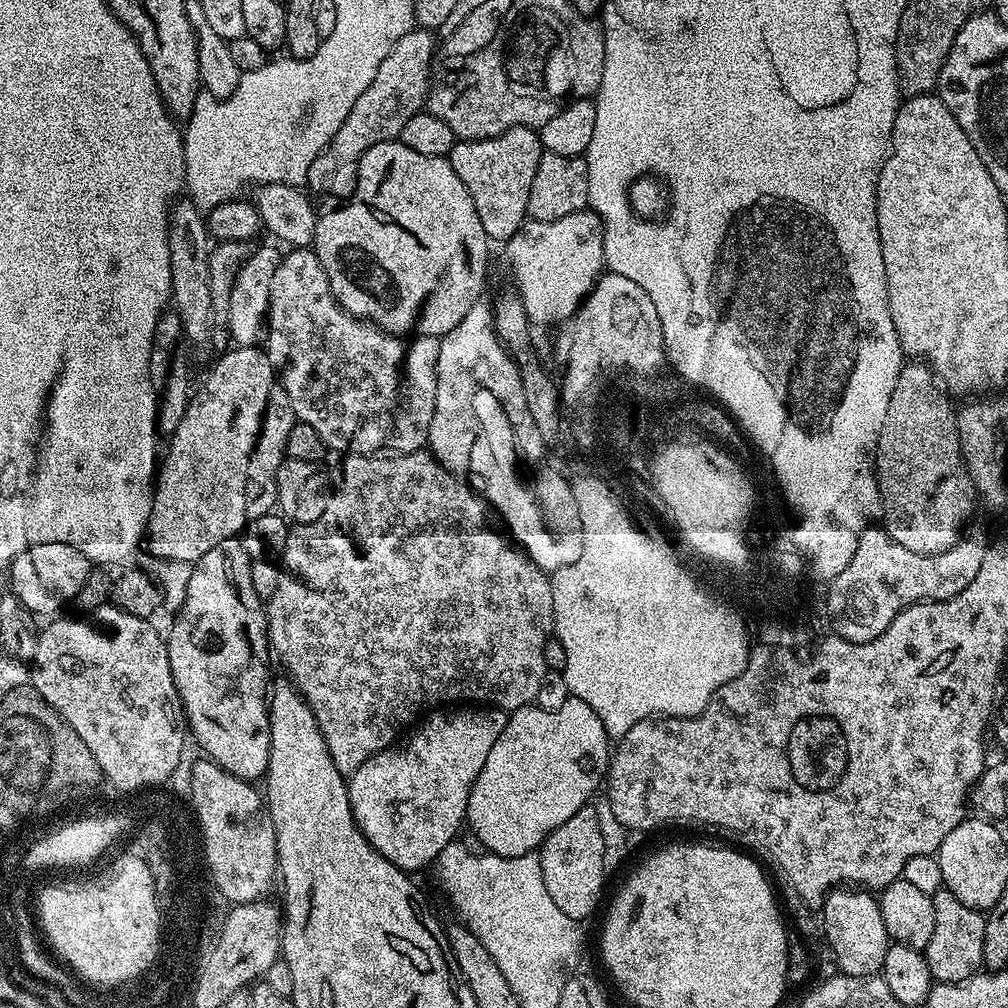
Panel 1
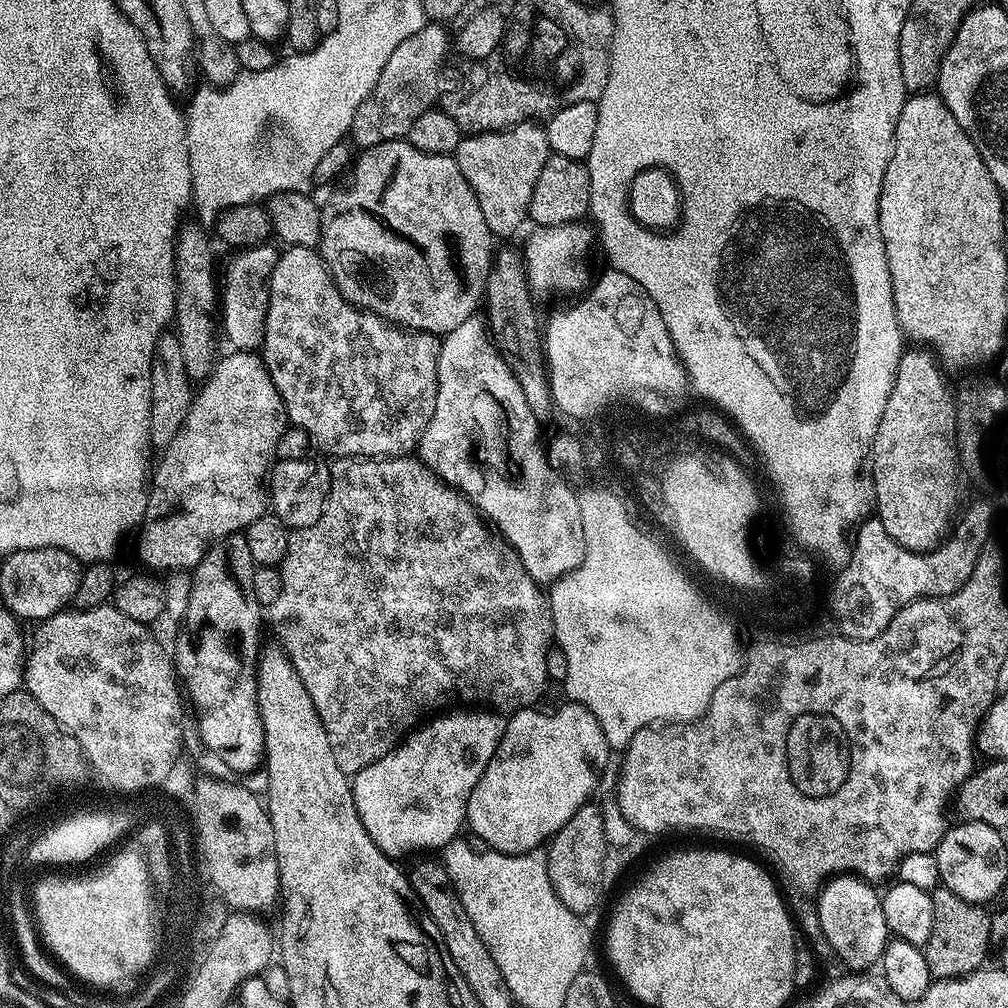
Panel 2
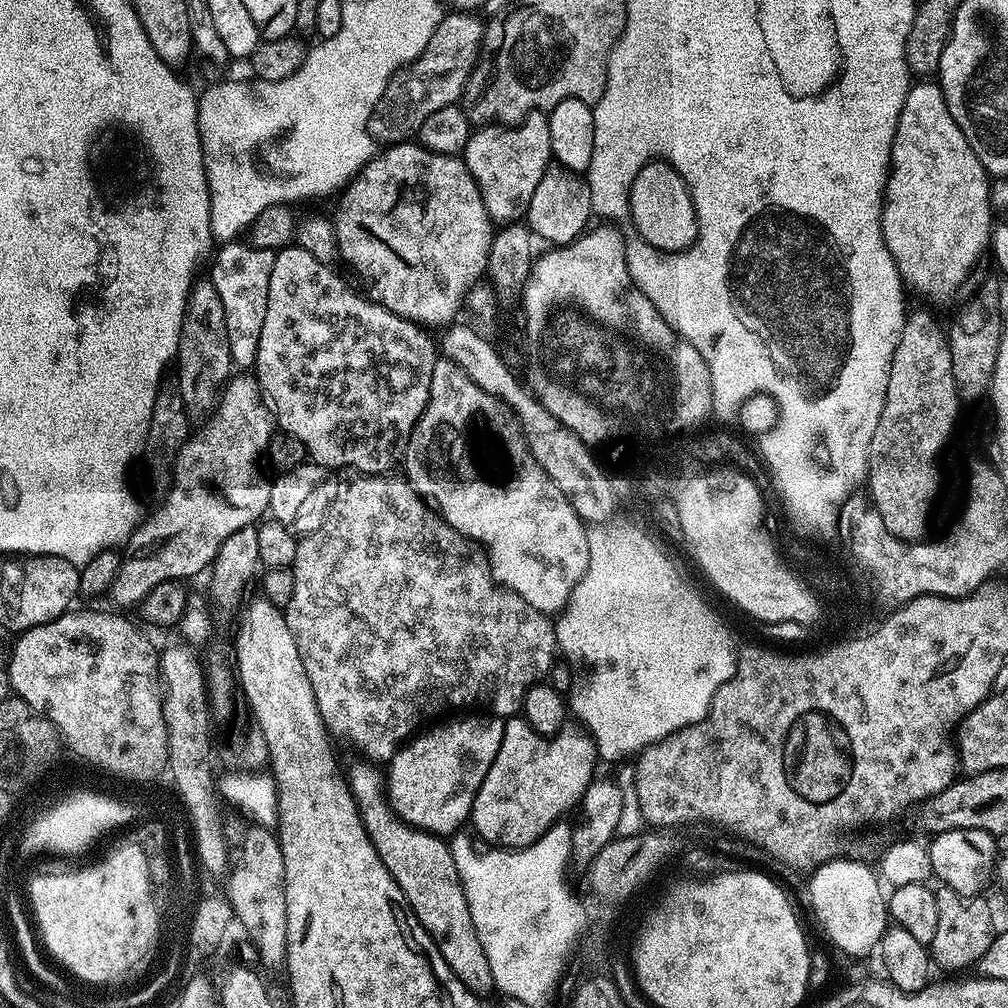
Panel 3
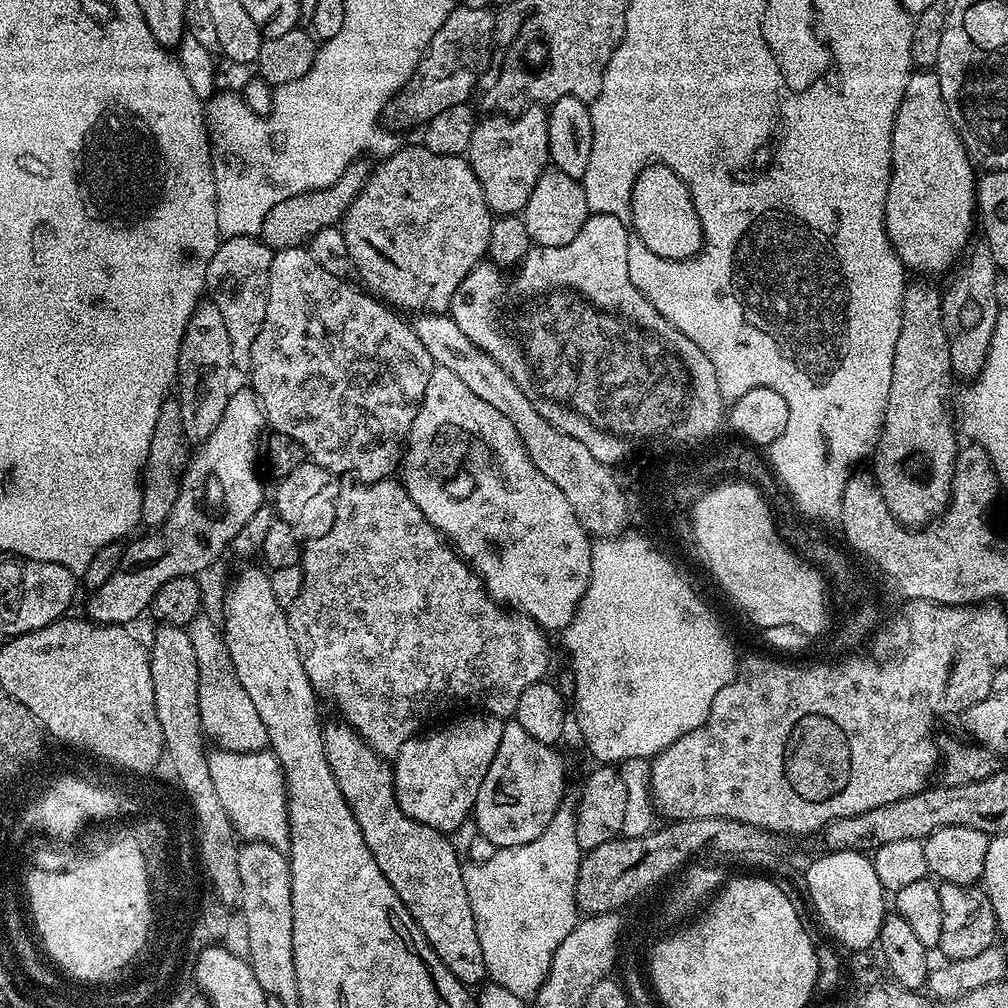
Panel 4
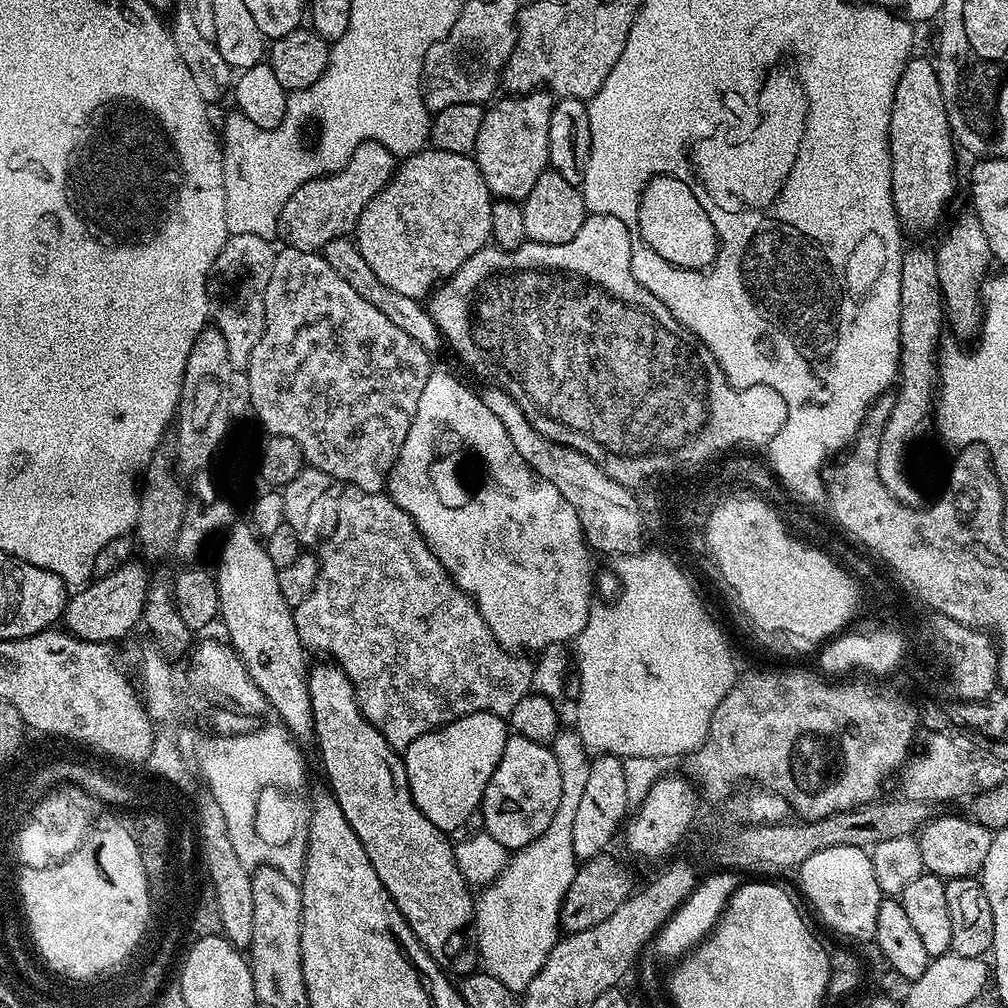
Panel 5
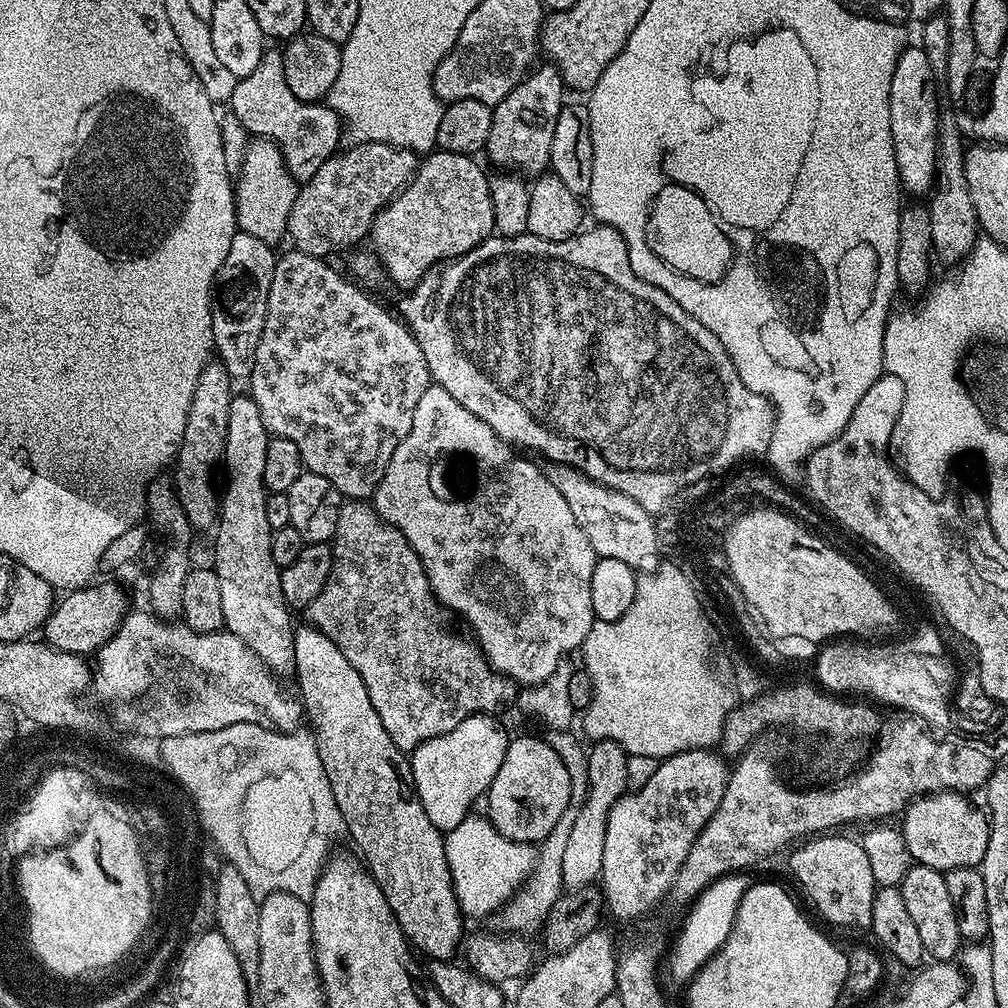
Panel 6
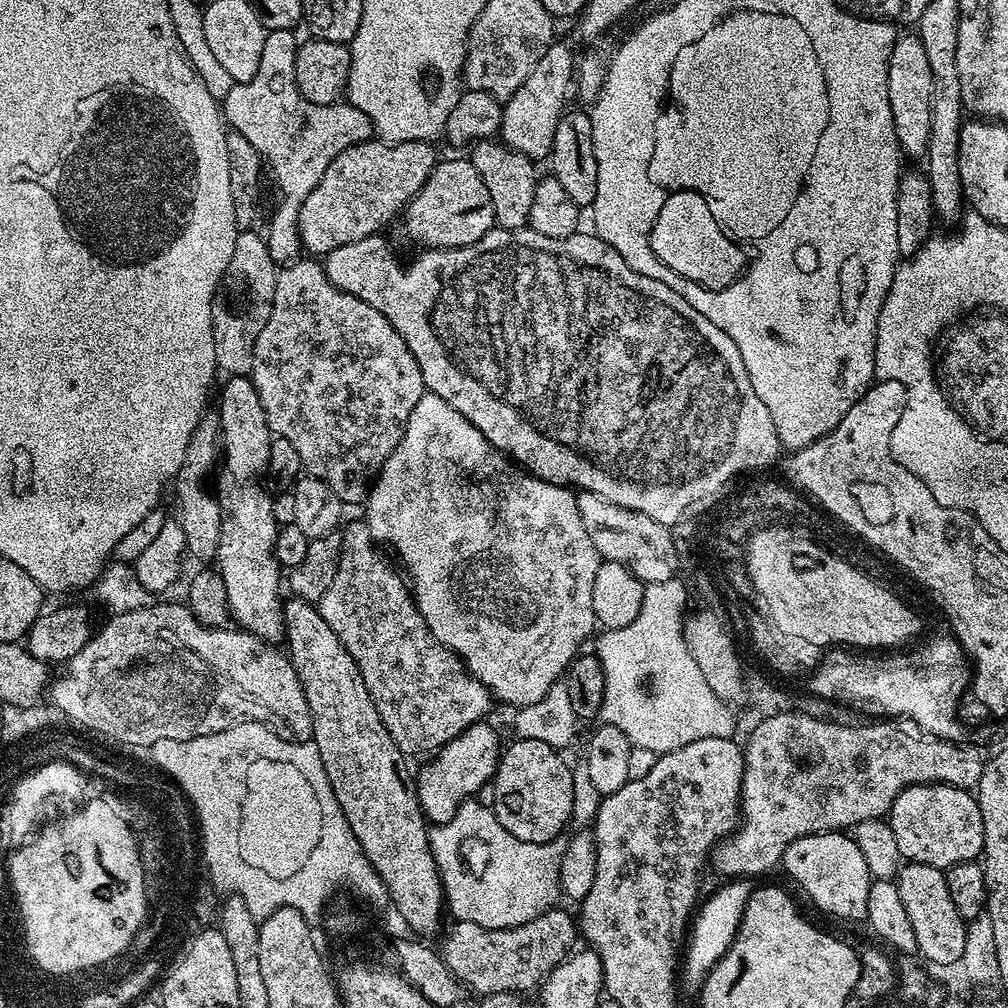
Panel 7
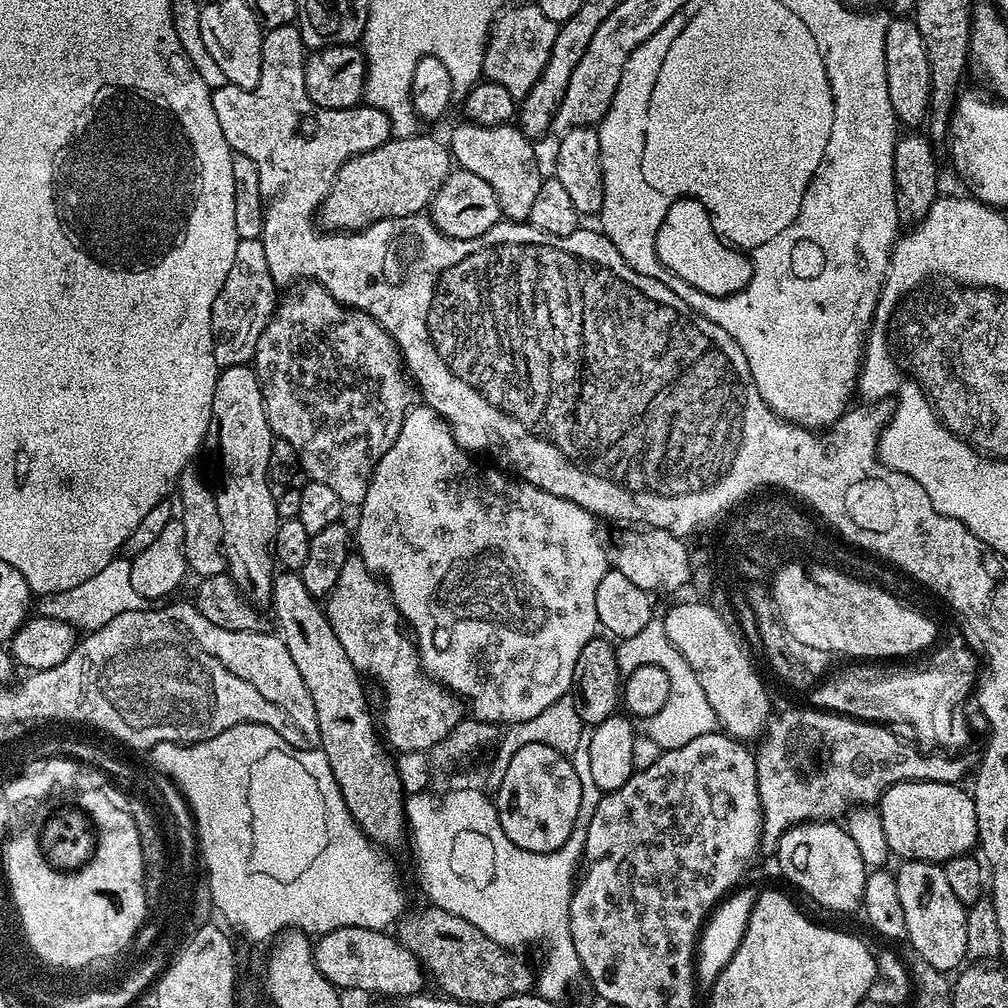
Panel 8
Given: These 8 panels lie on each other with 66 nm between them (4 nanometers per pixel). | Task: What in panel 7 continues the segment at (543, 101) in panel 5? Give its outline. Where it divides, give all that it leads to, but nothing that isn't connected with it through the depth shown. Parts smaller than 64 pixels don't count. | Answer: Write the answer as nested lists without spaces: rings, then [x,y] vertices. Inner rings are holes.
[[[554,42],[538,58],[538,66],[530,70],[526,82],[514,90],[514,94],[502,104],[502,122],[499,139],[508,148],[526,154],[534,162],[547,157],[554,146],[554,130],[558,130],[558,122],[564,117],[568,100],[568,88],[574,84],[574,60],[572,64],[572,48],[568,44]]]

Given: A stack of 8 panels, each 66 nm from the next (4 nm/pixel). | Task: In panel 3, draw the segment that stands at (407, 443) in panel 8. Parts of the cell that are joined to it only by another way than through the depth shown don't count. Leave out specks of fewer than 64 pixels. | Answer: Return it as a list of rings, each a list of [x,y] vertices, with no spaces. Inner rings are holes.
[[[440,358],[436,361],[434,378],[430,382],[428,405],[422,414],[422,418],[416,423],[410,434],[410,442],[404,451],[402,472],[408,483],[418,492],[430,498],[433,496],[440,502],[441,506],[439,505],[439,507],[442,509],[443,515],[455,524],[465,536],[486,549],[488,561],[492,565],[492,575],[496,577],[499,583],[519,593],[522,598],[526,598],[526,602],[530,602],[540,612],[556,614],[563,609],[574,590],[574,586],[584,577],[588,569],[590,550],[588,549],[588,528],[585,521],[580,519],[580,515],[574,510],[574,506],[566,498],[566,494],[562,494],[562,490],[558,490],[558,486],[554,486],[550,474],[546,474],[546,470],[542,470],[542,466],[538,466],[538,462],[532,457],[528,440],[524,437],[524,430],[520,425],[520,419],[512,412],[510,405],[500,400],[499,397],[490,395],[486,390],[482,390],[452,360]]]

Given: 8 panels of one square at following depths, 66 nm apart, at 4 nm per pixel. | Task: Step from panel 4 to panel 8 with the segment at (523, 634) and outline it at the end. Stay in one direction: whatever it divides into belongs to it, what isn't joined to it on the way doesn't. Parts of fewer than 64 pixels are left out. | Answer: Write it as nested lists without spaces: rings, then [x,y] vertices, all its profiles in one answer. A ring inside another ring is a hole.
[[[349,555],[346,566],[342,566],[338,582],[334,582],[326,597],[326,611],[338,642],[342,642],[342,650],[346,650],[357,672],[373,676],[384,691],[382,732],[397,753],[425,751],[442,742],[458,726],[462,719],[461,697],[437,684],[420,667],[420,654],[400,619],[387,583],[371,572],[359,555]]]

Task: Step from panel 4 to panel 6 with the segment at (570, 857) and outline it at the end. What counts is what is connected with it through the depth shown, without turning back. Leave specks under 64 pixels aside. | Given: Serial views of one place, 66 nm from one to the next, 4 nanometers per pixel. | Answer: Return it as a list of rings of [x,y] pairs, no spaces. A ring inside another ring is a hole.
[[[572,730],[549,731],[546,739],[548,745],[562,758],[562,766],[566,766],[566,774],[570,774],[570,802],[558,818],[558,826],[550,830],[550,834],[542,842],[538,852],[538,863],[532,870],[530,879],[523,890],[517,891],[516,895],[500,909],[498,919],[505,933],[508,934],[529,934],[528,932],[539,933],[544,926],[544,920],[548,911],[554,906],[554,902],[562,894],[564,883],[562,882],[562,857],[566,851],[566,842],[570,830],[574,826],[574,818],[578,818],[578,810],[588,793],[588,754],[585,745],[580,745],[581,737],[575,736]]]

